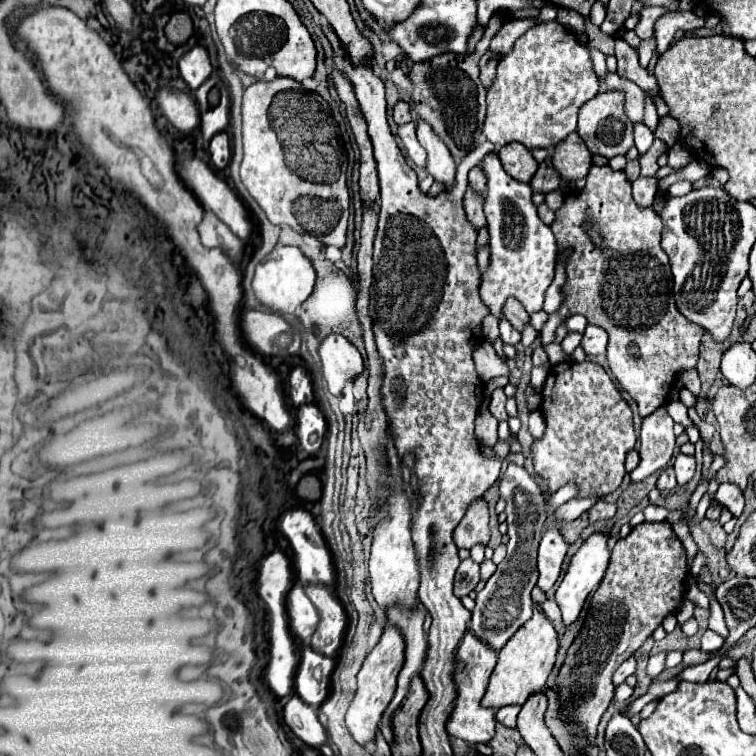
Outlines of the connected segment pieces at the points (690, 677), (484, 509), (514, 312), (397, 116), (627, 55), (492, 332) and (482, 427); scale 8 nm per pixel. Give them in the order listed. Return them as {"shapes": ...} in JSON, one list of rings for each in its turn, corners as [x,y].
{"shapes":[[[[727,655],[715,656],[705,663],[687,667],[678,674],[681,680],[686,680],[694,683],[704,683],[708,680],[712,670],[718,666],[721,659]]],[[[479,497],[475,499],[463,517],[463,521],[453,531],[453,541],[461,549],[471,549],[475,543],[489,543],[489,503]]],[[[513,297],[507,299],[507,305],[503,305],[503,315],[505,319],[515,327],[515,329],[523,329],[523,325],[529,321],[527,311],[523,309],[523,305],[519,305],[519,301],[515,301]]],[[[397,101],[397,105],[393,107],[393,119],[397,125],[409,123],[411,121],[411,113],[409,113],[409,105],[405,101]]],[[[619,37],[615,39],[615,57],[617,57],[617,73],[633,83],[637,83],[643,91],[655,91],[657,93],[657,83],[655,77],[647,73],[647,69],[639,67],[639,55],[637,51],[623,43]]],[[[492,314],[487,315],[482,322],[482,332],[486,340],[493,343],[499,338],[499,320]]],[[[489,410],[478,413],[475,418],[475,436],[482,445],[494,446],[498,442],[498,423]]]]}

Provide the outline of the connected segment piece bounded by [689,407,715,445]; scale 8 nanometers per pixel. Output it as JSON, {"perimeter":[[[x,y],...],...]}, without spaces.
{"perimeter":[[[691,407],[691,409],[689,409],[689,417],[691,417],[691,419],[693,419],[693,423],[701,429],[701,437],[703,437],[704,444],[709,445],[715,432],[715,427],[709,425],[709,423],[705,423],[705,421],[701,421],[701,419],[699,419],[699,415],[697,415],[697,411],[695,411],[695,407]]]}

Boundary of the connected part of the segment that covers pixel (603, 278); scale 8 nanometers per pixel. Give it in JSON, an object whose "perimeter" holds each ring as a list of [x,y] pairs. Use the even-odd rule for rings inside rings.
{"perimeter":[[[593,165],[585,187],[565,199],[551,223],[557,249],[561,253],[571,249],[571,253],[565,259],[565,301],[543,325],[543,345],[551,343],[555,329],[577,313],[587,317],[591,325],[603,327],[609,333],[609,367],[619,385],[639,405],[641,417],[667,403],[665,393],[681,369],[697,365],[705,331],[701,325],[687,321],[671,297],[671,265],[661,249],[661,229],[661,217],[653,207],[639,209],[635,205],[625,171],[613,171],[609,165]],[[613,257],[623,257],[623,261],[611,261]]]}

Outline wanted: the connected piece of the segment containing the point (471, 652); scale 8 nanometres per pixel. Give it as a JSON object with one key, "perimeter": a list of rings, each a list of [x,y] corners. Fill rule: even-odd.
{"perimeter":[[[465,631],[459,649],[455,649],[455,687],[459,689],[455,709],[447,719],[447,733],[465,739],[467,743],[489,743],[495,735],[495,711],[481,707],[481,697],[487,689],[489,675],[497,663],[497,653],[485,641],[479,641],[475,633]]]}

